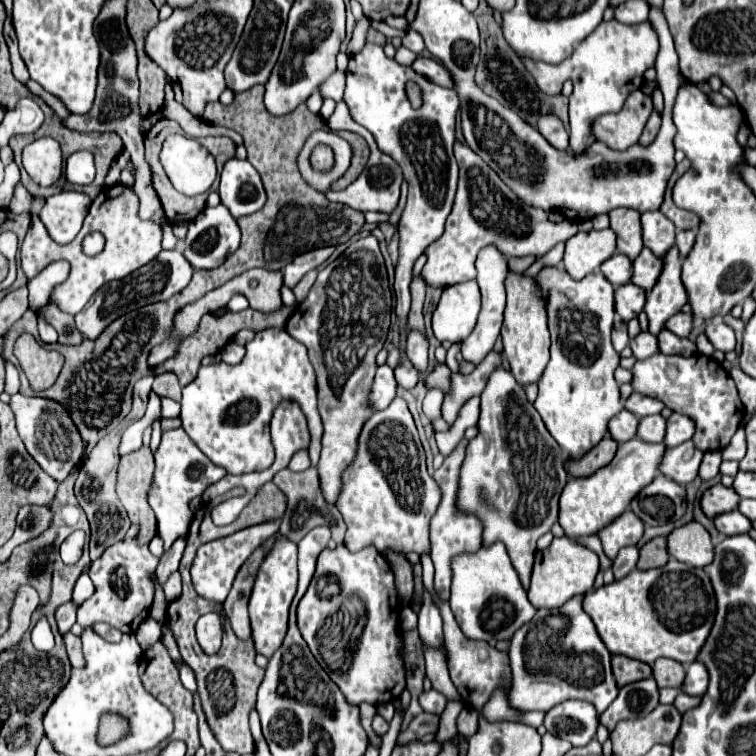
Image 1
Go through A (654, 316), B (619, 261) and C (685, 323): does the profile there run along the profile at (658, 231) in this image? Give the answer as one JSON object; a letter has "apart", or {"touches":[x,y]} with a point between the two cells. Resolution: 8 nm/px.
{"A":{"touches":[667,250]},"B":"apart","C":"apart"}

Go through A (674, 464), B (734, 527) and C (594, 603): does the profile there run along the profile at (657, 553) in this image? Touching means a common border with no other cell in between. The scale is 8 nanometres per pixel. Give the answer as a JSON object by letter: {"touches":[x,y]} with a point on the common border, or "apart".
{"A":"apart","B":"apart","C":{"touches":[655,567]}}

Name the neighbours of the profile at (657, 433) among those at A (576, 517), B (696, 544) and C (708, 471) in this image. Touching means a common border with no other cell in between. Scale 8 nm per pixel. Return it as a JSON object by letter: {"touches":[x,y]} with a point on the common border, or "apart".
{"A":{"touches":[647,441]},"B":"apart","C":"apart"}

